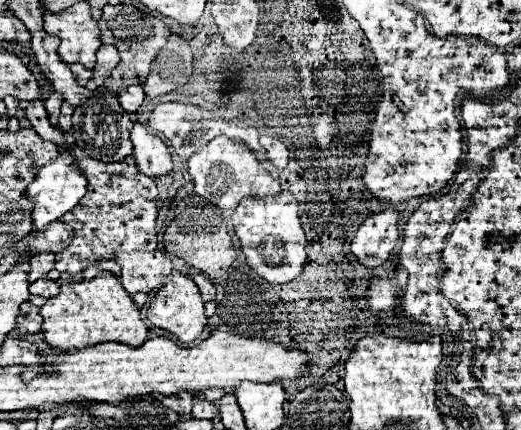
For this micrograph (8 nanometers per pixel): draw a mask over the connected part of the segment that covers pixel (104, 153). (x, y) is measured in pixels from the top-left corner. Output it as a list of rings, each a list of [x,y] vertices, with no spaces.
[[[100,91],[86,99],[86,103],[78,105],[72,115],[72,135],[76,141],[78,151],[84,157],[92,159],[102,159],[106,163],[110,161],[122,161],[124,157],[132,155],[132,141],[130,141],[130,131],[132,131],[132,119],[126,111],[122,111],[118,95],[110,91]]]

